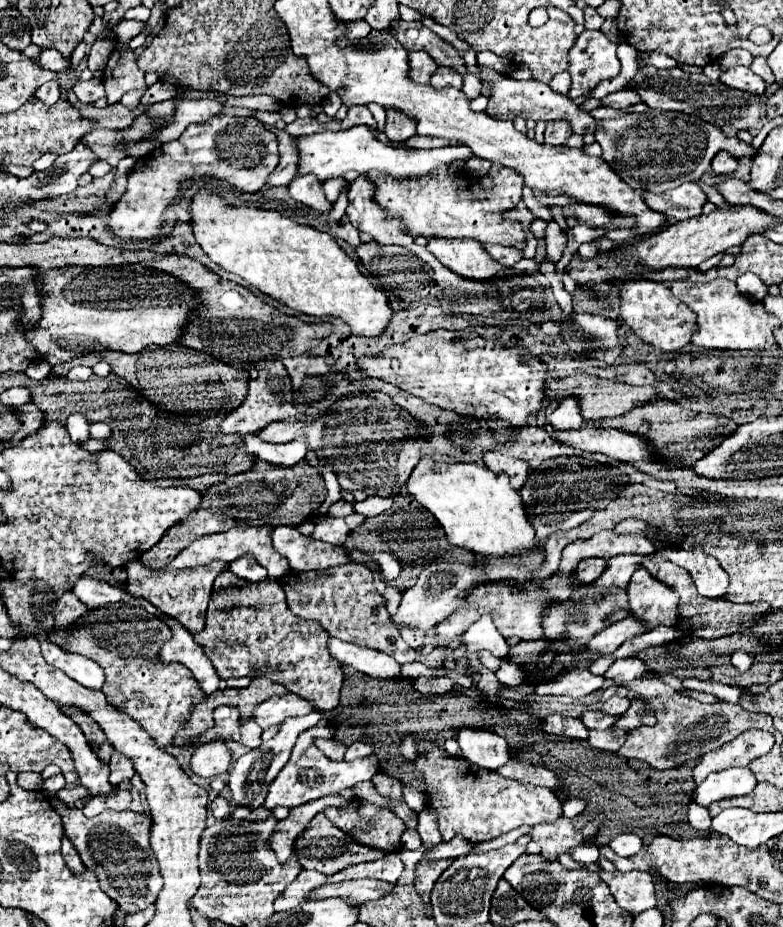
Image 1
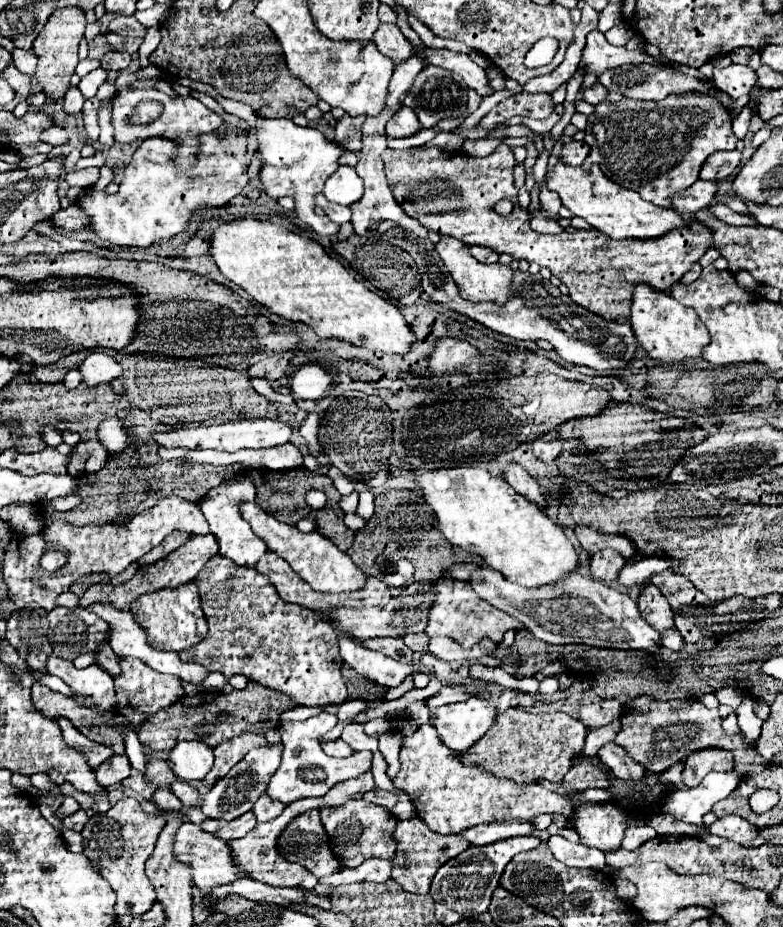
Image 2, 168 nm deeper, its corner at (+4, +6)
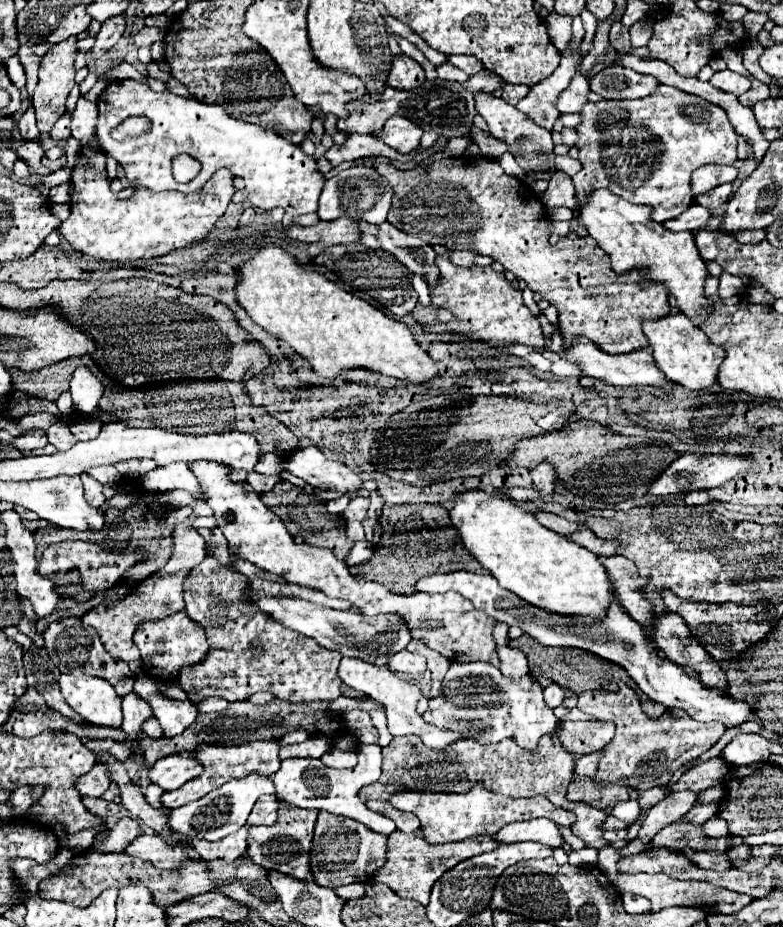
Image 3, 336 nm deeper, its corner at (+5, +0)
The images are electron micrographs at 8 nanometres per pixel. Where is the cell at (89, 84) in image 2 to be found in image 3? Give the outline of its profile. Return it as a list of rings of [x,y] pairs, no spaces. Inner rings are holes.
[[[80,97],[71,114],[71,136],[79,139],[81,158],[72,169],[70,179],[74,183],[70,217],[60,225],[60,233],[66,237],[66,241],[76,251],[94,259],[118,263],[168,255],[194,241],[202,241],[236,193],[234,175],[230,169],[218,169],[200,191],[190,195],[178,191],[150,193],[150,189],[134,187],[132,197],[118,199],[108,185],[105,153],[97,142],[92,141],[96,135],[98,113],[97,103]]]

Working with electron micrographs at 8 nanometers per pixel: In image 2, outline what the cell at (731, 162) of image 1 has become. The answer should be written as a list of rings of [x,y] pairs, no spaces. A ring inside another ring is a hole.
[[[719,151],[715,155],[707,157],[707,163],[703,163],[699,179],[709,179],[709,181],[721,181],[725,177],[729,177],[735,167],[741,161],[741,153],[735,151]]]

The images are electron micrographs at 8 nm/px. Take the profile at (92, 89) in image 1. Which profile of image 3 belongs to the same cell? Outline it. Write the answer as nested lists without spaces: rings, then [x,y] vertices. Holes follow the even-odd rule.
[[[68,111],[56,121],[56,125],[52,127],[50,135],[52,135],[54,139],[68,139],[68,137],[70,137],[70,113],[68,113]]]

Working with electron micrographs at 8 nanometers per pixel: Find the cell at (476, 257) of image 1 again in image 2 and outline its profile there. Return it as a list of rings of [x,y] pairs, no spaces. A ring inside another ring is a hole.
[[[441,237],[435,247],[437,247],[437,253],[441,255],[445,267],[449,269],[453,281],[457,283],[463,299],[469,299],[475,303],[479,303],[479,301],[493,301],[497,305],[507,303],[507,299],[511,297],[511,281],[513,281],[513,271],[509,265],[501,265],[501,263],[483,265],[475,257],[471,257],[467,245],[463,245],[459,239],[451,239],[451,237]]]

